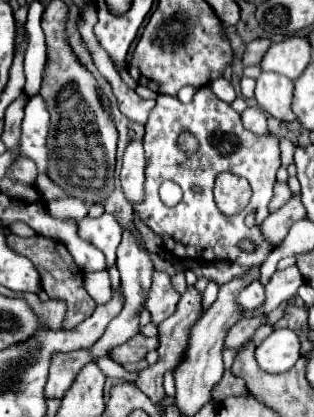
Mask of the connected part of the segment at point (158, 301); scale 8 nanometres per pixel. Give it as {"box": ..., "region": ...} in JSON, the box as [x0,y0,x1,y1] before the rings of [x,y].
{"box":[145,272,179,324],"region":[[[153,272],[153,286],[147,294],[145,308],[151,312],[151,320],[155,324],[167,320],[175,310],[179,302],[179,294],[171,288],[171,280],[165,272]]]}

